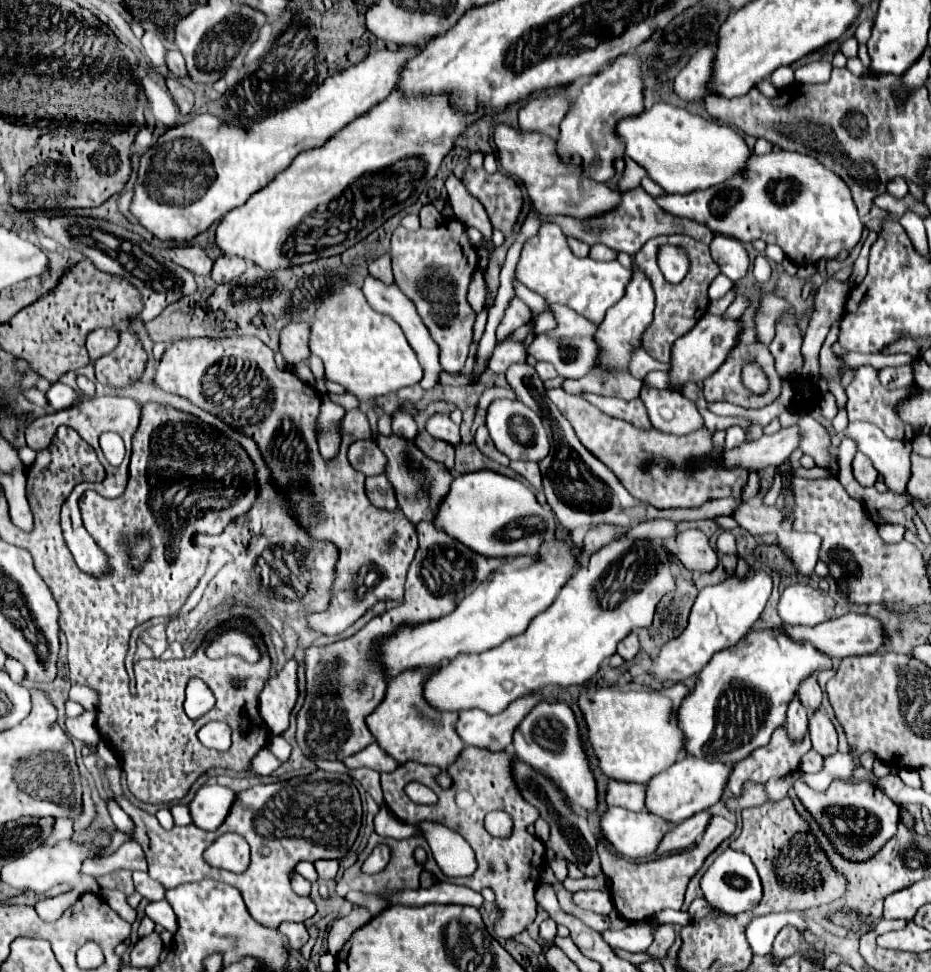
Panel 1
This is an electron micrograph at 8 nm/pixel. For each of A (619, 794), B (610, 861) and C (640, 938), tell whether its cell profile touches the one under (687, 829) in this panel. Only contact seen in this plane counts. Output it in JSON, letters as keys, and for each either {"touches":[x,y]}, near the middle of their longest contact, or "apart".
{"A":"apart","B":{"touches":[689,846]},"C":"apart"}

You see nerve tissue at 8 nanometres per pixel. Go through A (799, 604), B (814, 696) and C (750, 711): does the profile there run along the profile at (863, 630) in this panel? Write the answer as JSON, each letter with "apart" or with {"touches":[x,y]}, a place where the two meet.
{"A":{"touches":[808,625]},"B":"apart","C":{"touches":[809,643]}}

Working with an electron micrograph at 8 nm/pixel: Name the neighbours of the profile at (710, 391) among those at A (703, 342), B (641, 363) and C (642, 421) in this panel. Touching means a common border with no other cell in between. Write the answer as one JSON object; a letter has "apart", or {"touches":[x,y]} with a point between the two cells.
{"A":{"touches":[721,364]},"B":"apart","C":"apart"}

